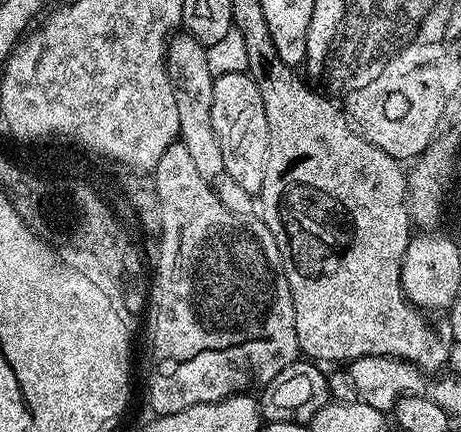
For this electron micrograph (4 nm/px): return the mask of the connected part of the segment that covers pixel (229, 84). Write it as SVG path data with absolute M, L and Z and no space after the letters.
M246 72L216 76L213 86L212 124L217 143L221 146L224 170L245 191L257 194L261 181L265 179L265 158L267 157L267 135L265 106L261 103L261 90Z

